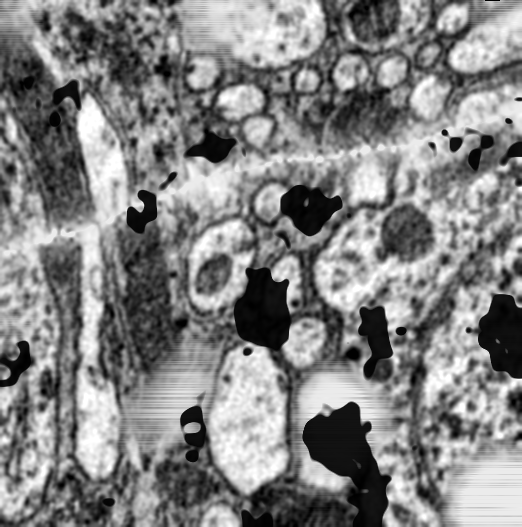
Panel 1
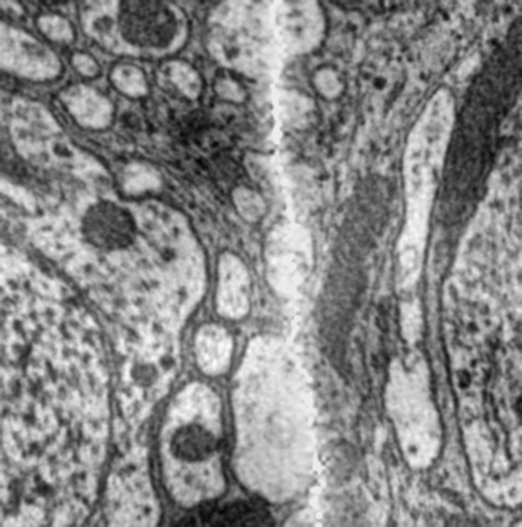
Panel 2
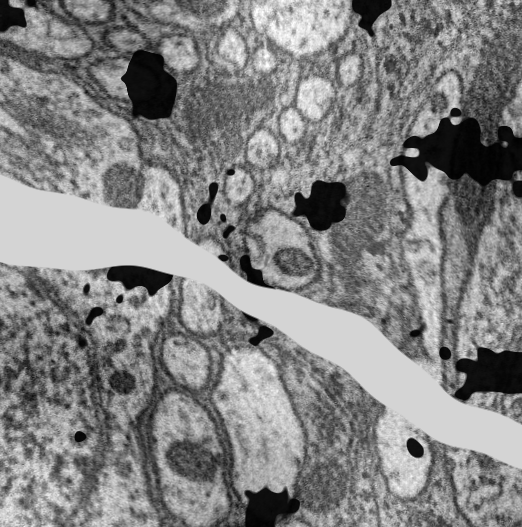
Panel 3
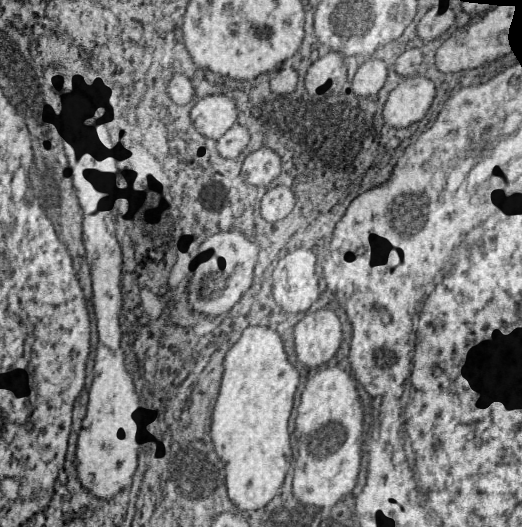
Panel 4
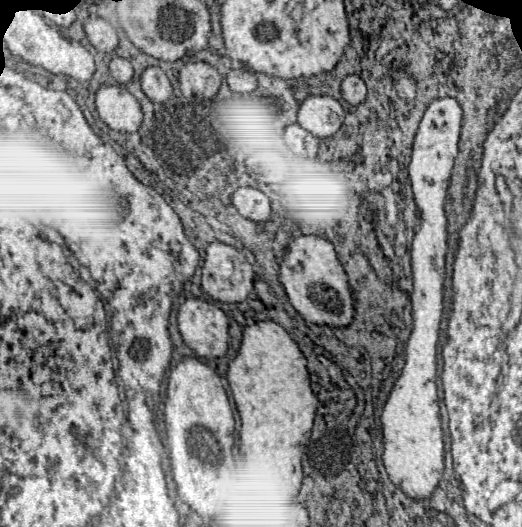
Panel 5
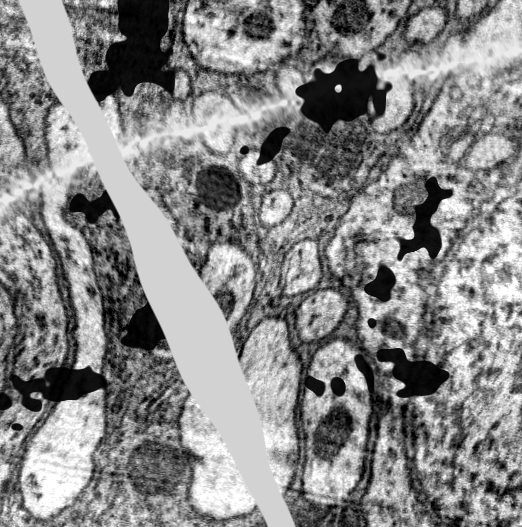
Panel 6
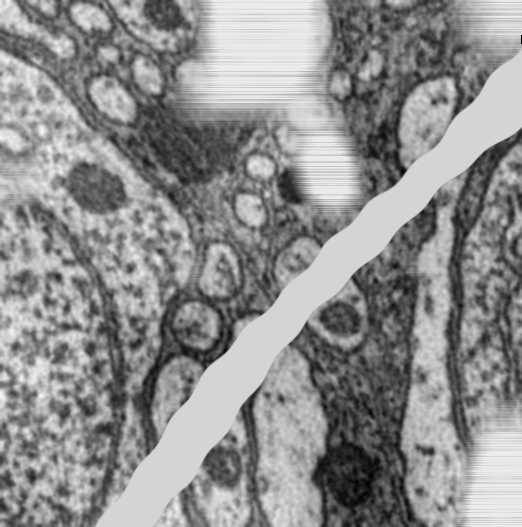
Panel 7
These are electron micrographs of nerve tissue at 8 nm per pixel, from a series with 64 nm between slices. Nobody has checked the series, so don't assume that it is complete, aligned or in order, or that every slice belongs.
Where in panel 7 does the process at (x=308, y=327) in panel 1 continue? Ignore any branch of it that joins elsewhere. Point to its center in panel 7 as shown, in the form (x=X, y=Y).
(x=197, y=326)

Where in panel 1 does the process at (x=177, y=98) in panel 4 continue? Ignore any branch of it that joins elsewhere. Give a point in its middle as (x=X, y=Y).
(x=202, y=71)

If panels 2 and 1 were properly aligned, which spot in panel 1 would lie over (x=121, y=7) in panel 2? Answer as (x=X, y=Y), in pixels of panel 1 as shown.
(x=393, y=3)

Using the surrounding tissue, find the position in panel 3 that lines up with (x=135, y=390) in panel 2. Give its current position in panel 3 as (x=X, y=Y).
(x=112, y=398)

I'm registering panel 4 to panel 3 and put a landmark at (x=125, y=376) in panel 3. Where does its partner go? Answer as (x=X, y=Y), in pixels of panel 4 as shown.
(x=384, y=353)

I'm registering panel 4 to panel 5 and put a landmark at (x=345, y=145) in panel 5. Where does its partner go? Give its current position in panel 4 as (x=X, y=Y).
(x=184, y=149)

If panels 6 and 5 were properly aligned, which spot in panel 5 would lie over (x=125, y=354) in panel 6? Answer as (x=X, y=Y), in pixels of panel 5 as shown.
(x=386, y=342)

